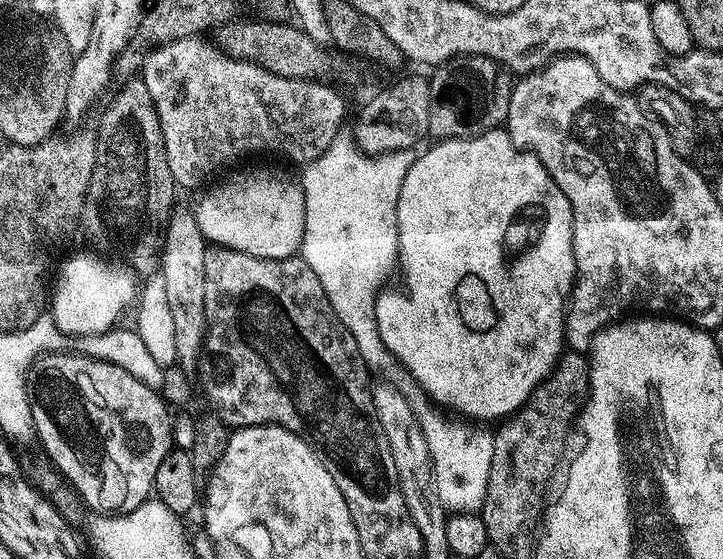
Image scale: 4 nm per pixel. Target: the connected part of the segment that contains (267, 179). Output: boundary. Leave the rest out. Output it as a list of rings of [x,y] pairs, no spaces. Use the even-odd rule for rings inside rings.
[[[244,172],[240,185],[229,192],[208,192],[200,200],[200,210],[195,213],[201,237],[213,245],[234,252],[259,256],[261,260],[287,261],[287,256],[296,256],[301,251],[304,236],[304,189],[295,180],[275,176],[272,172]]]

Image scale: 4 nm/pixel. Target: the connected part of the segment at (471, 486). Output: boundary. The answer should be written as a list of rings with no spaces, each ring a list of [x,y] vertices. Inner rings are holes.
[[[436,420],[430,426],[424,428],[424,437],[428,443],[428,453],[432,456],[432,470],[434,473],[434,492],[440,495],[440,500],[452,514],[476,514],[484,507],[486,498],[486,486],[492,469],[492,445],[493,437],[482,432],[471,432],[469,425],[455,424],[452,420]]]

